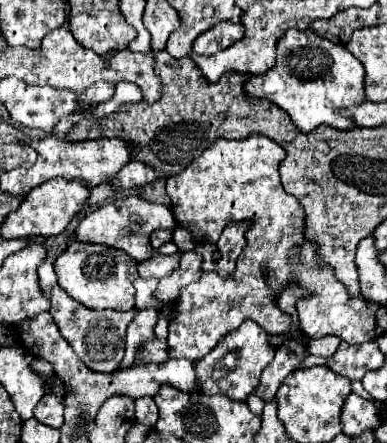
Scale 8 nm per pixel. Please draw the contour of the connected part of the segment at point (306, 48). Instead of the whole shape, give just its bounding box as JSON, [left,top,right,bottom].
[245,30,367,132]

